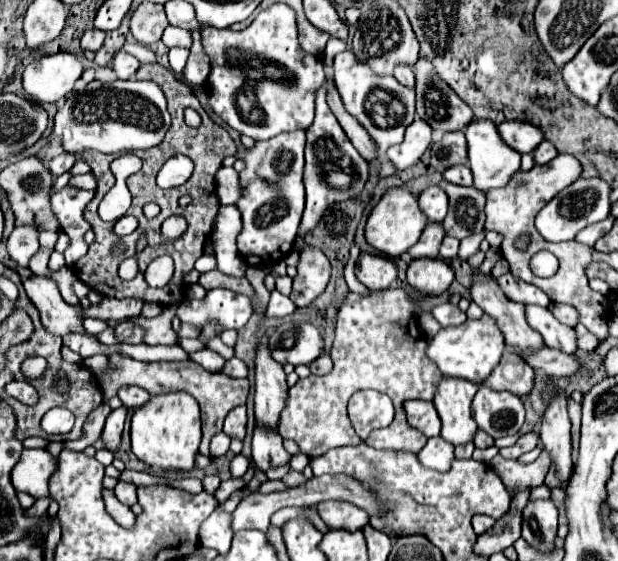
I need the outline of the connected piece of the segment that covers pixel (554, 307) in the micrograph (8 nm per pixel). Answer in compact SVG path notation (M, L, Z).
M551 303L549 309L551 309L551 313L553 313L561 323L571 325L571 327L579 325L579 315L577 315L577 309L575 309L575 307L569 307L569 305L565 305L565 303Z

